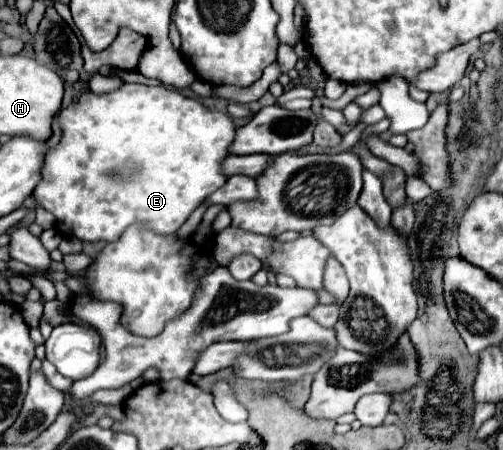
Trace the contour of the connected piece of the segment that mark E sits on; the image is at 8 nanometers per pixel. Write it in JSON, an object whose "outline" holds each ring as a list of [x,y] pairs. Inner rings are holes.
{"outline":[[[125,83],[121,85],[121,89],[115,89],[113,93],[83,93],[79,97],[77,103],[71,103],[69,107],[61,109],[57,115],[57,121],[61,125],[61,141],[49,149],[47,157],[45,157],[45,165],[43,165],[43,179],[39,183],[39,187],[35,187],[35,199],[41,207],[45,207],[47,211],[51,211],[57,219],[57,229],[59,233],[63,233],[65,237],[77,237],[81,241],[117,241],[123,233],[123,229],[127,229],[133,223],[149,223],[153,231],[157,233],[175,233],[185,221],[187,217],[213,193],[217,191],[221,185],[225,185],[227,175],[223,175],[223,161],[229,155],[229,145],[233,143],[235,137],[235,123],[227,113],[221,111],[211,111],[209,107],[205,107],[199,99],[191,99],[181,95],[175,89],[169,87],[149,87],[149,85],[137,85],[137,83]]]}

